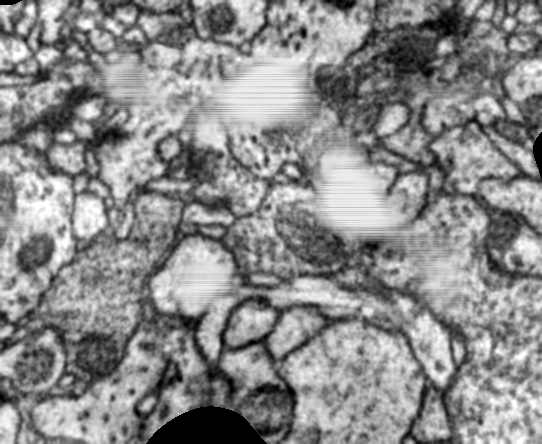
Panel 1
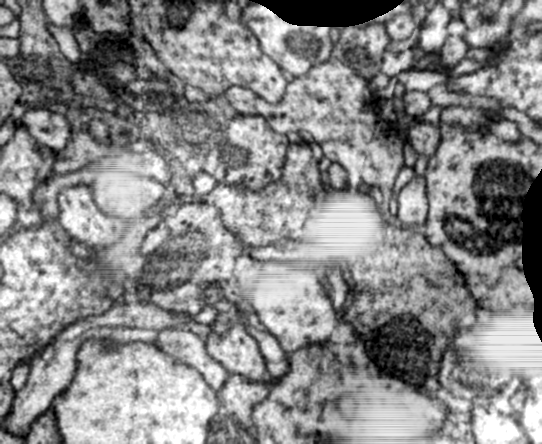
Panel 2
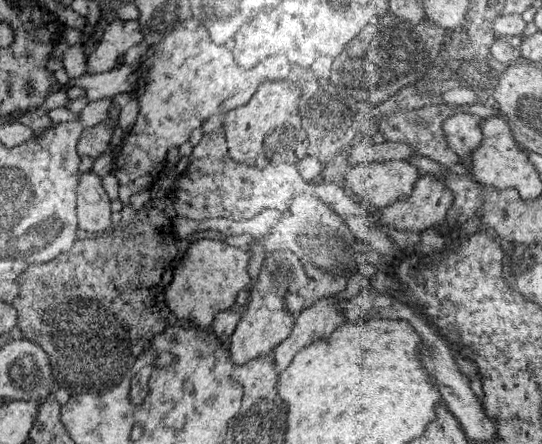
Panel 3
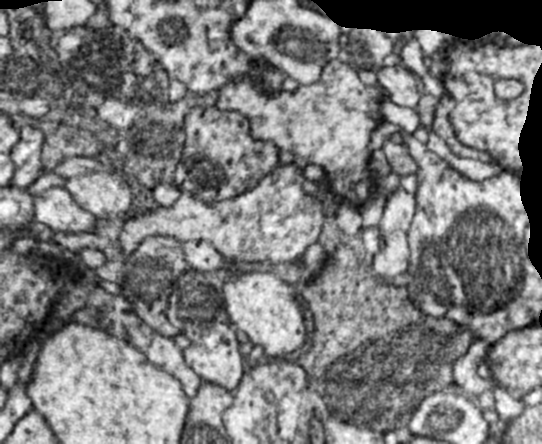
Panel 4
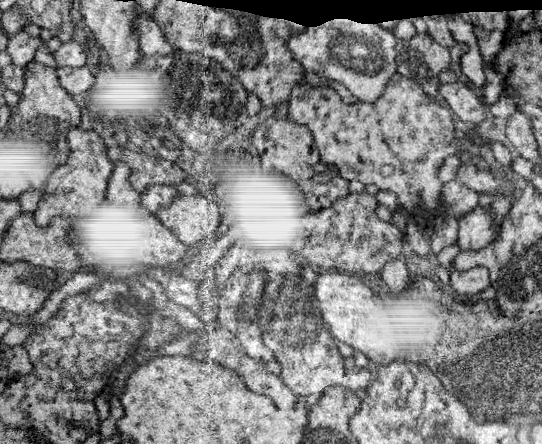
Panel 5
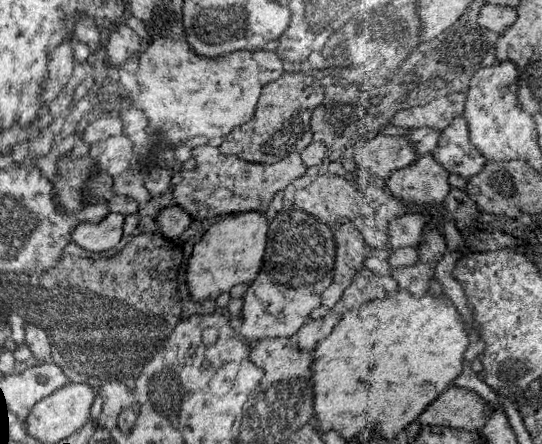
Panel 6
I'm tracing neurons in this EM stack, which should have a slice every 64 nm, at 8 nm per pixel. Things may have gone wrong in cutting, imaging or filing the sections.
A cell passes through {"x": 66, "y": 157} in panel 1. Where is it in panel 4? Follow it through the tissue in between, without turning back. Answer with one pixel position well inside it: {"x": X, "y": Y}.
{"x": 401, "y": 163}

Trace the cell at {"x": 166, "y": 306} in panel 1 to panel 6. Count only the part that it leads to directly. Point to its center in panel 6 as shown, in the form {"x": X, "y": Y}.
{"x": 230, "y": 252}

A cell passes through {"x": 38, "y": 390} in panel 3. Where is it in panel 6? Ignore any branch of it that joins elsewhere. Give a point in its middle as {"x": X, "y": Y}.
{"x": 19, "y": 392}

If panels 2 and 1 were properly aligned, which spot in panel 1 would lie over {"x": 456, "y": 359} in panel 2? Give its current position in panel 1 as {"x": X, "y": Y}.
{"x": 42, "y": 363}

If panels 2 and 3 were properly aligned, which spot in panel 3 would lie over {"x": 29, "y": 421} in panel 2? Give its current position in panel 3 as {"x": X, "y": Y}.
{"x": 459, "y": 415}

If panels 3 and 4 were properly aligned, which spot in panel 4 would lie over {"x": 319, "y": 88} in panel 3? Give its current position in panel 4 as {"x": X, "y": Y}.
{"x": 177, "y": 120}

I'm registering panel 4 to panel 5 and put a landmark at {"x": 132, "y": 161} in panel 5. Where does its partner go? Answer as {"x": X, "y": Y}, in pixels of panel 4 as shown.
{"x": 42, "y": 131}

